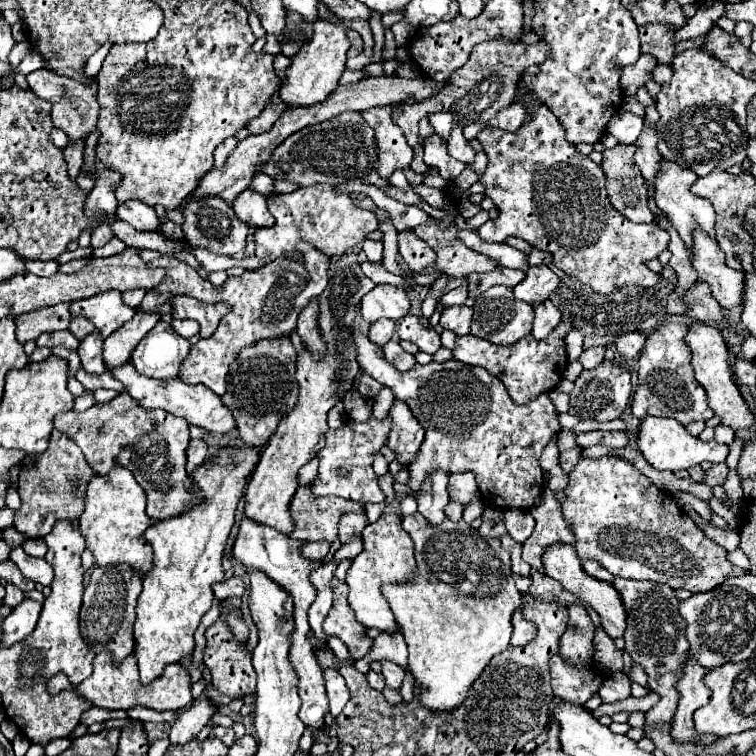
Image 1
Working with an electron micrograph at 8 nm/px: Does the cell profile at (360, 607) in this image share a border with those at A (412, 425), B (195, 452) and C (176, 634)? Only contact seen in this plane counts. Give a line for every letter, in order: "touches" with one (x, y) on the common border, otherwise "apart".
A: apart
B: apart
C: apart

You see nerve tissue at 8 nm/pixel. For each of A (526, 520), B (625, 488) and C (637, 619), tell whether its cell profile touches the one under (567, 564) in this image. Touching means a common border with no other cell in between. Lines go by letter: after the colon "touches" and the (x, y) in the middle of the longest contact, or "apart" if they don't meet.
A: apart
B: touches (576, 553)
C: touches (623, 604)

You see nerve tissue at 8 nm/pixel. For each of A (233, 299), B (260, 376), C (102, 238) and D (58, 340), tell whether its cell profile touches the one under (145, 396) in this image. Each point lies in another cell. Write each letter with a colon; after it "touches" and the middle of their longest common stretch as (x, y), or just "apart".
A: touches (201, 384)
B: touches (230, 411)
C: apart
D: apart

